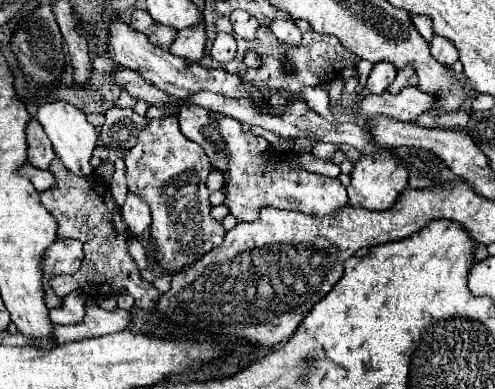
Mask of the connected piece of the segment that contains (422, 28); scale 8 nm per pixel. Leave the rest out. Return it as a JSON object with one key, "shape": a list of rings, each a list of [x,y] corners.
{"shape":[[[412,16],[412,22],[416,22],[418,32],[420,32],[428,42],[432,42],[432,36],[434,36],[434,32],[432,32],[432,20],[430,20],[428,16]]]}

